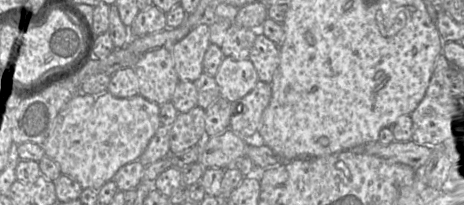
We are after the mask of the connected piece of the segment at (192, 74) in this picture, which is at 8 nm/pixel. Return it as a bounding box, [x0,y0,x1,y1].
[171,24,209,81]

